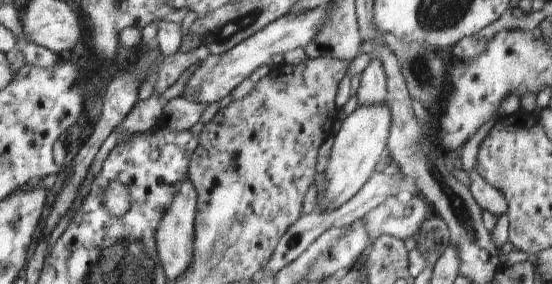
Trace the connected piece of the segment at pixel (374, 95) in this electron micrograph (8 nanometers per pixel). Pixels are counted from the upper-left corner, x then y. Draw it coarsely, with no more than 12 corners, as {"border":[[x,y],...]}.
{"border":[[380,61],[360,76],[357,106],[382,105],[387,80]]}

